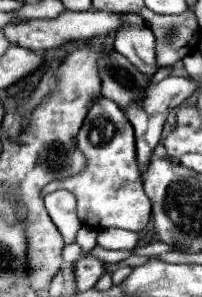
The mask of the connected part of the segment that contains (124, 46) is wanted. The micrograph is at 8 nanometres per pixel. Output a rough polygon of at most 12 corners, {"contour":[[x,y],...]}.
{"contour":[[122,25],[114,49],[152,77],[154,35],[142,25]]}

